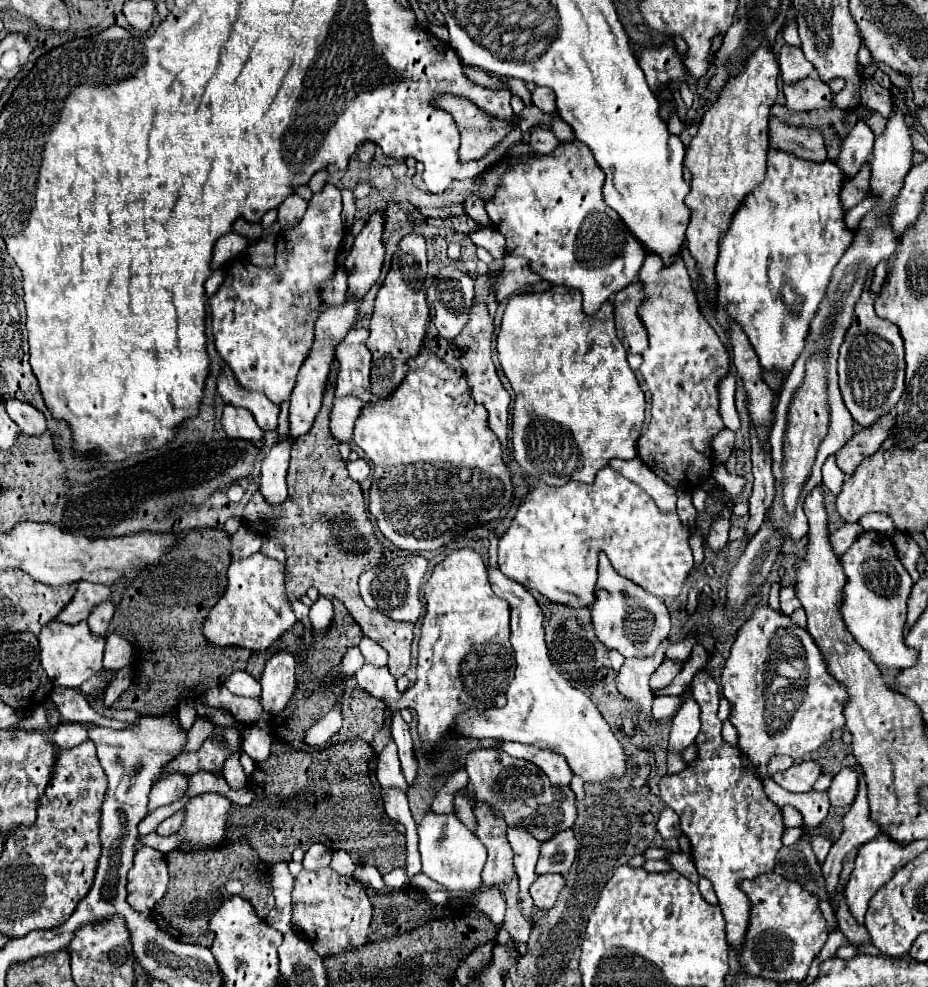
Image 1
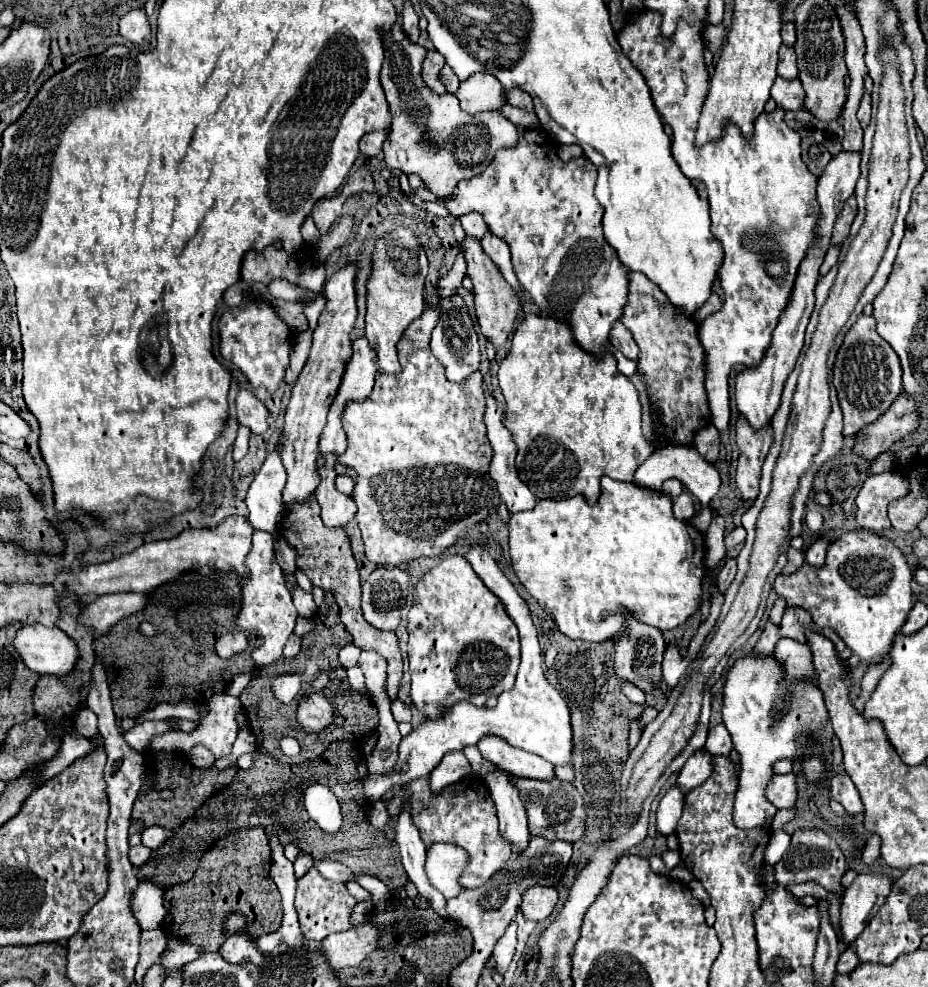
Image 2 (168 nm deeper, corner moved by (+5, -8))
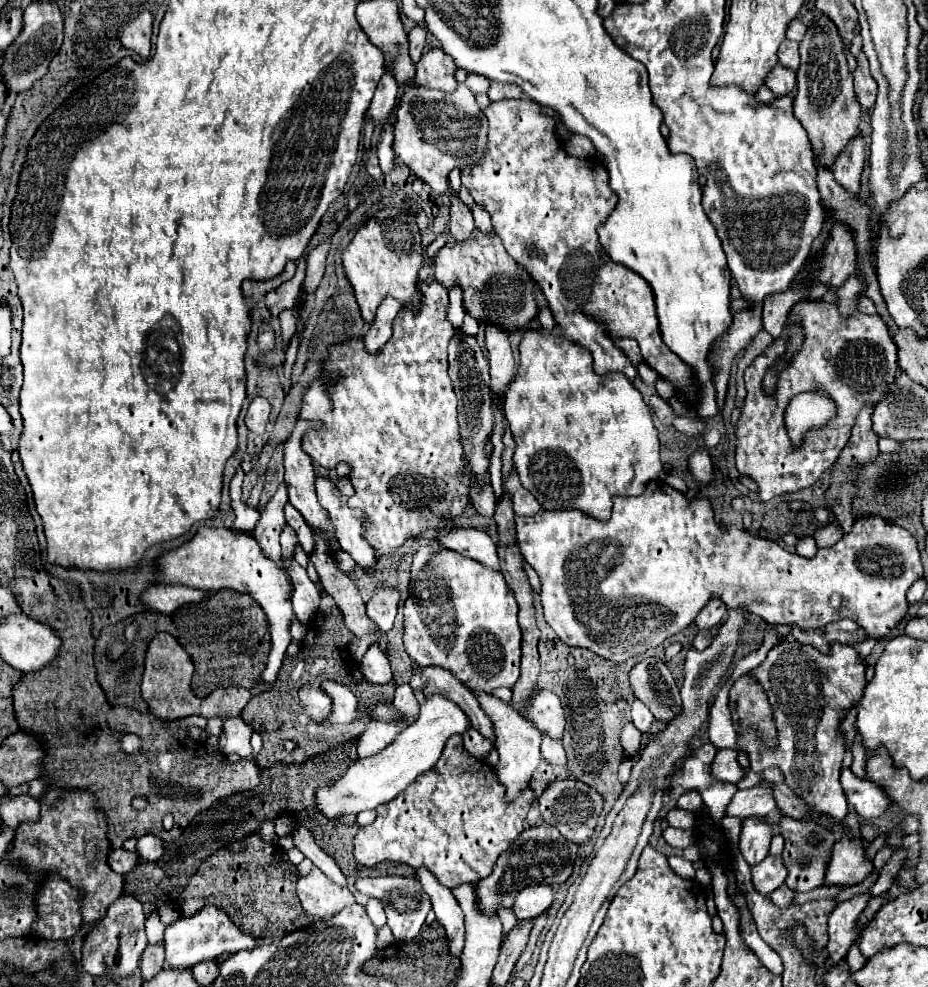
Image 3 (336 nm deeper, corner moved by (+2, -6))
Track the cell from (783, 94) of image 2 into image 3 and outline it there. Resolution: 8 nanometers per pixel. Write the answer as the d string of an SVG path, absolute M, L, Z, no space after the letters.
M779 62L775 64L775 68L769 72L769 76L765 78L765 86L775 94L775 96L783 96L789 92L795 92L795 72L789 68L783 68Z

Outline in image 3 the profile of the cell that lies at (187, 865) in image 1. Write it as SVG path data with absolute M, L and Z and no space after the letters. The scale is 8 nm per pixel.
M251 834L211 854L199 866L181 894L181 916L193 916L205 904L215 904L225 910L245 934L257 940L277 940L313 922L299 904L295 892L297 878L297 868L289 862L281 846L267 844L259 838L259 834Z

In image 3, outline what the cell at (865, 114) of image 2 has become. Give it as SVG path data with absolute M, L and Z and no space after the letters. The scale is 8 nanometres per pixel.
M863 50L857 54L857 68L853 72L853 78L855 78L857 100L859 100L861 108L863 108L863 112L869 112L873 108L873 104L875 104L877 82L869 74L869 60L867 60L867 56L863 56Z

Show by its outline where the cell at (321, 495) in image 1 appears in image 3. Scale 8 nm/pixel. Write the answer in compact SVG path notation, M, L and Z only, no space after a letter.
M313 534L315 536L315 552L311 554L311 562L315 564L315 570L319 574L319 580L325 588L325 592L337 602L339 610L343 612L345 626L355 634L355 636L365 636L373 634L375 624L367 618L365 614L365 604L361 596L357 594L355 584L347 574L343 574L333 556L327 552L327 540L323 540L323 534Z

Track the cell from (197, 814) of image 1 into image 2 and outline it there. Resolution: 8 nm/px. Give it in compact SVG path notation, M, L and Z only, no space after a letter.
M142 844L132 846L130 852L128 852L128 858L130 858L130 862L132 862L134 866L142 866L144 862L150 860L150 856L152 856L152 850L148 850L148 848L142 846Z

